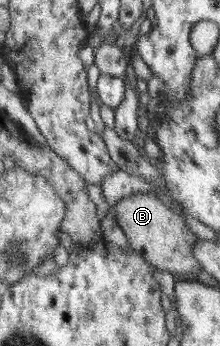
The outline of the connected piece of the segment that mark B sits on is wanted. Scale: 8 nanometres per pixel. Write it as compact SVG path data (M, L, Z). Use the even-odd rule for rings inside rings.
M149 193L121 198L121 202L117 202L111 210L115 212L117 222L123 227L133 250L145 255L153 266L173 274L194 276L201 272L201 265L197 263L193 251L195 250L193 246L197 244L195 232L191 232L187 220L169 208L159 196Z

